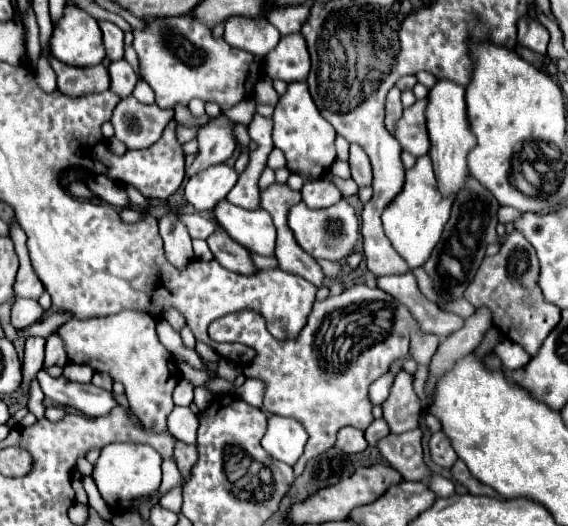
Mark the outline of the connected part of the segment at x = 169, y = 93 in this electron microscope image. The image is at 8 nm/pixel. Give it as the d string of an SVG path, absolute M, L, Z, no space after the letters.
M190 16L146 20L146 30L134 30L134 50L138 52L142 78L152 86L160 108L188 106L192 98L200 98L228 110L246 96L250 98L260 80L260 64L254 54L232 48L222 38L216 40L208 26L190 20Z

